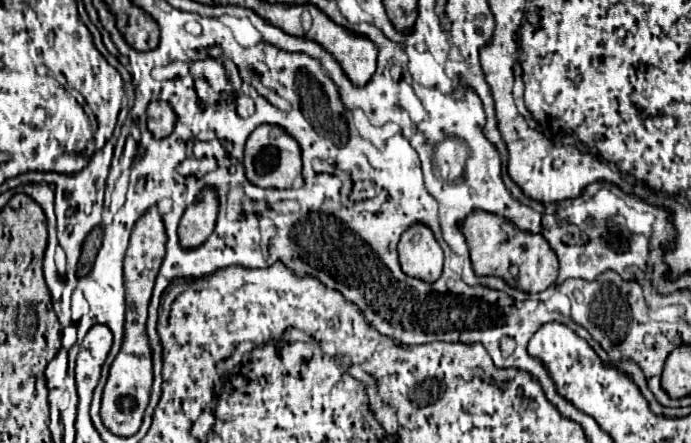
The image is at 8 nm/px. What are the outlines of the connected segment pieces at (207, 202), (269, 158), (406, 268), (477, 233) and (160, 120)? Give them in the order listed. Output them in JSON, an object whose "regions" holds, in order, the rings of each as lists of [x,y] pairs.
{"regions":[[[[205,186],[197,200],[185,210],[179,222],[179,240],[185,248],[197,248],[211,236],[219,212],[219,198],[213,186]]],[[[261,124],[251,132],[247,140],[245,170],[247,170],[247,178],[253,184],[259,184],[263,188],[289,188],[293,180],[301,174],[301,146],[281,126]]],[[[411,224],[399,240],[399,264],[403,272],[421,280],[437,280],[443,270],[443,250],[429,226]]],[[[473,210],[465,220],[463,220],[463,234],[467,238],[469,250],[471,250],[471,262],[475,272],[479,274],[489,274],[489,276],[501,276],[509,284],[515,284],[515,278],[511,276],[511,266],[515,264],[519,268],[519,284],[521,290],[525,292],[543,292],[549,288],[555,278],[557,278],[557,256],[547,244],[547,240],[541,234],[525,232],[519,230],[511,220],[483,212],[483,210]]],[[[155,100],[147,108],[147,126],[153,132],[155,138],[165,138],[173,132],[173,126],[177,122],[177,116],[169,102]]]]}

